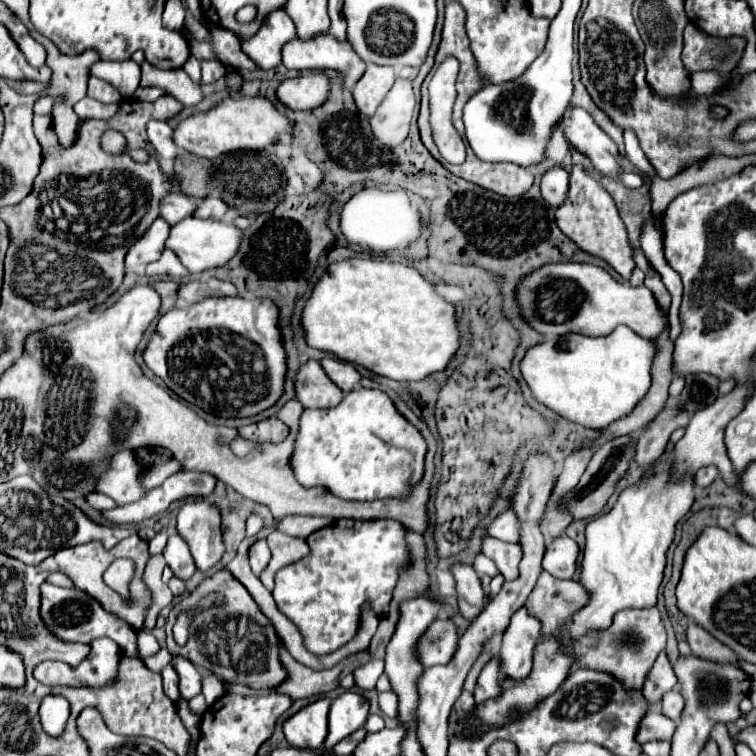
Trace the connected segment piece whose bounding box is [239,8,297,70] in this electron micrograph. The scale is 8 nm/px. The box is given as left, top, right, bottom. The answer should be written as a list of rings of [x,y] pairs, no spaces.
[[[279,8],[263,20],[259,32],[251,38],[239,38],[239,42],[243,54],[247,54],[259,68],[269,70],[281,64],[281,46],[295,36],[295,26],[289,14],[285,8]]]

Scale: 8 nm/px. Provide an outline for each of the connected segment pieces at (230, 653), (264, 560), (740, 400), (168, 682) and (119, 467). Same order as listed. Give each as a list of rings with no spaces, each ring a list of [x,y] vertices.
[[[219,570],[207,576],[195,592],[182,598],[166,617],[166,643],[172,655],[187,657],[187,648],[181,648],[174,640],[172,626],[181,612],[195,612],[197,604],[207,596],[219,592],[225,598],[223,606],[209,608],[203,614],[195,614],[193,624],[189,628],[189,654],[201,654],[201,668],[211,670],[213,674],[221,676],[229,684],[241,684],[255,690],[261,688],[275,688],[287,676],[285,668],[279,662],[279,636],[271,624],[271,620],[261,612],[255,604],[247,588],[227,570]]]
[[[259,540],[257,544],[251,546],[249,560],[251,560],[251,570],[253,570],[255,576],[261,576],[261,572],[269,564],[269,558],[271,558],[271,550],[269,550],[269,546],[267,546],[265,540]]]
[[[743,382],[739,386],[735,386],[729,394],[717,398],[713,402],[713,406],[707,406],[705,410],[699,410],[697,414],[691,416],[691,422],[689,426],[685,428],[685,436],[677,442],[675,446],[675,454],[673,454],[673,474],[675,478],[683,476],[685,472],[691,472],[695,474],[701,466],[709,466],[709,464],[715,464],[725,480],[727,486],[735,488],[737,492],[745,494],[743,490],[737,488],[737,472],[733,470],[731,466],[731,460],[727,456],[727,450],[725,450],[725,444],[723,444],[723,434],[725,434],[725,428],[727,424],[745,408],[745,404],[749,402],[749,398],[755,394],[755,384],[753,382]]]
[[[169,664],[165,670],[163,670],[163,688],[165,688],[165,694],[169,694],[169,698],[177,704],[181,700],[181,694],[179,694],[179,676],[177,672],[173,670],[173,664]]]
[[[121,450],[113,456],[107,472],[99,478],[97,492],[111,496],[117,504],[129,504],[145,496],[139,484],[139,472],[143,466],[135,460],[133,450]]]

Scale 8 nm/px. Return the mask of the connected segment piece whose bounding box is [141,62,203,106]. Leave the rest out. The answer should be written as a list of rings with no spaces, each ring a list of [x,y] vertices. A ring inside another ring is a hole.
[[[149,62],[141,64],[143,76],[141,86],[159,86],[165,88],[173,98],[183,102],[185,106],[197,106],[203,100],[201,88],[191,82],[191,78],[185,74],[185,70],[159,70],[151,66]]]

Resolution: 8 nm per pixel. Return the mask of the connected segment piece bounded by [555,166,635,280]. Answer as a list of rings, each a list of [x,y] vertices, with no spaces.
[[[573,166],[569,180],[569,194],[567,200],[555,210],[555,220],[561,232],[567,238],[571,238],[581,250],[605,260],[615,272],[619,272],[625,280],[629,280],[635,262],[631,258],[631,244],[627,238],[625,224],[621,224],[621,218],[617,214],[613,198],[609,198],[609,192],[603,190],[603,186],[583,170],[583,166]]]

